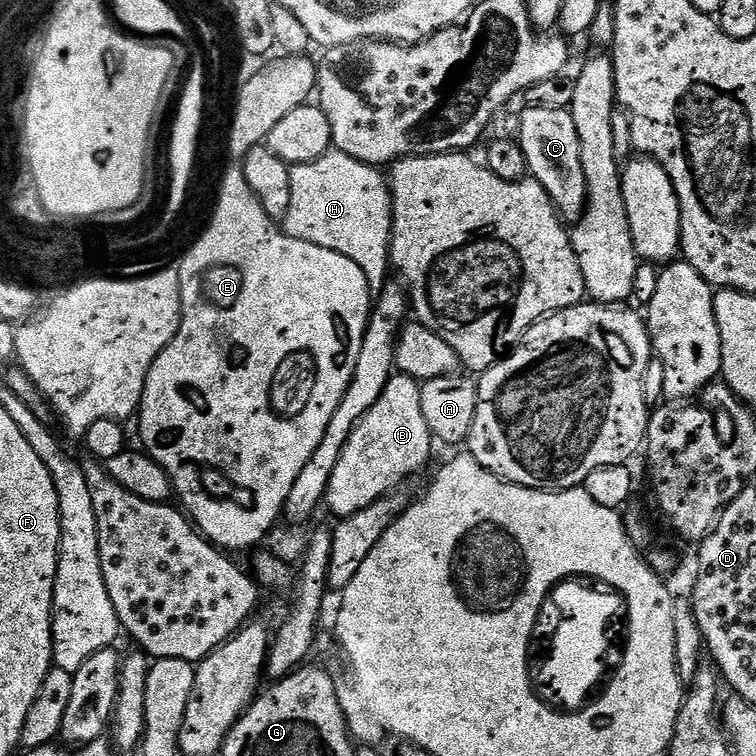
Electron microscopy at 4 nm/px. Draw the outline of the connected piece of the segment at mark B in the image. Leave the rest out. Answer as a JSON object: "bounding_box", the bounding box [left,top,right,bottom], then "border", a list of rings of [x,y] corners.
{"bounding_box":[326,374,434,518],"border":[[[393,374],[390,382],[386,382],[386,390],[382,390],[382,398],[378,398],[358,426],[354,426],[342,450],[342,458],[338,458],[338,466],[334,466],[326,493],[326,508],[328,504],[336,518],[366,510],[366,506],[399,489],[407,476],[427,466],[432,456],[434,437],[422,414],[420,385],[419,380]]]}

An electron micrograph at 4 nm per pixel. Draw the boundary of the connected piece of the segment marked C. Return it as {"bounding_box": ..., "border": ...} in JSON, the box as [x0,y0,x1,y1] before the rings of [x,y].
{"bounding_box":[518,107,588,218],"border":[[[525,107],[519,115],[521,126],[518,143],[524,160],[528,163],[531,179],[536,180],[547,190],[561,217],[578,218],[584,213],[588,187],[586,178],[582,174],[582,158],[578,154],[578,130],[574,130],[571,111],[566,108],[538,110]]]}

